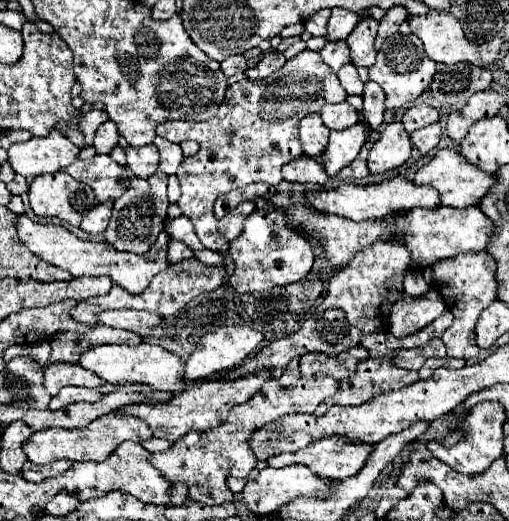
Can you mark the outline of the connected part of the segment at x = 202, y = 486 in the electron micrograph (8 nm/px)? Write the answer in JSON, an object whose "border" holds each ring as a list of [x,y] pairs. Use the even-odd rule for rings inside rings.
{"border":[[[329,377],[315,379],[299,379],[293,387],[281,387],[277,381],[265,381],[265,385],[243,405],[235,405],[229,411],[229,419],[217,427],[207,431],[189,431],[181,439],[177,439],[167,451],[149,453],[149,463],[161,471],[163,479],[169,479],[171,485],[183,483],[189,487],[187,497],[193,501],[201,501],[205,505],[221,505],[233,501],[233,493],[227,489],[225,479],[233,475],[237,479],[245,479],[251,469],[257,465],[249,443],[245,443],[257,427],[271,423],[287,413],[313,413],[319,403],[333,397],[339,391],[339,383]]]}

